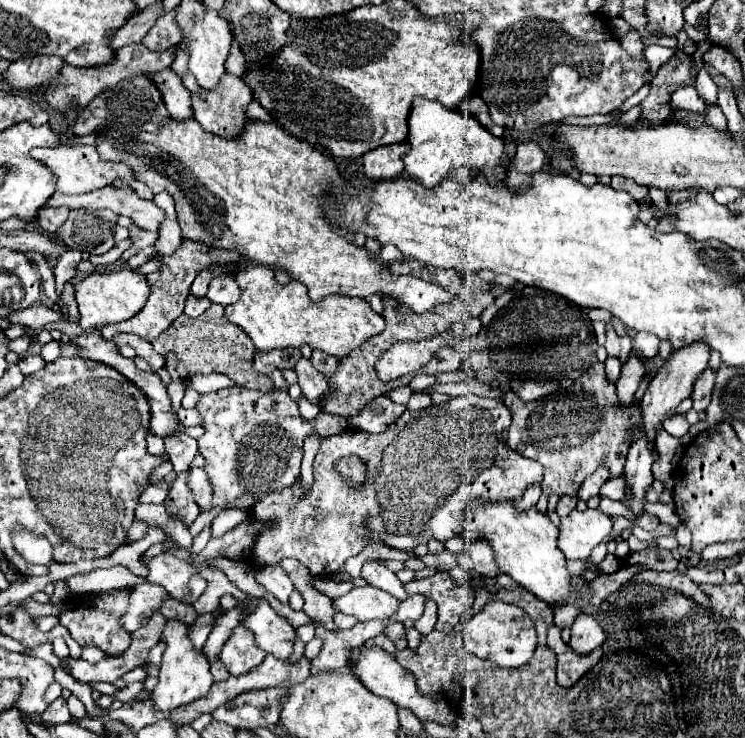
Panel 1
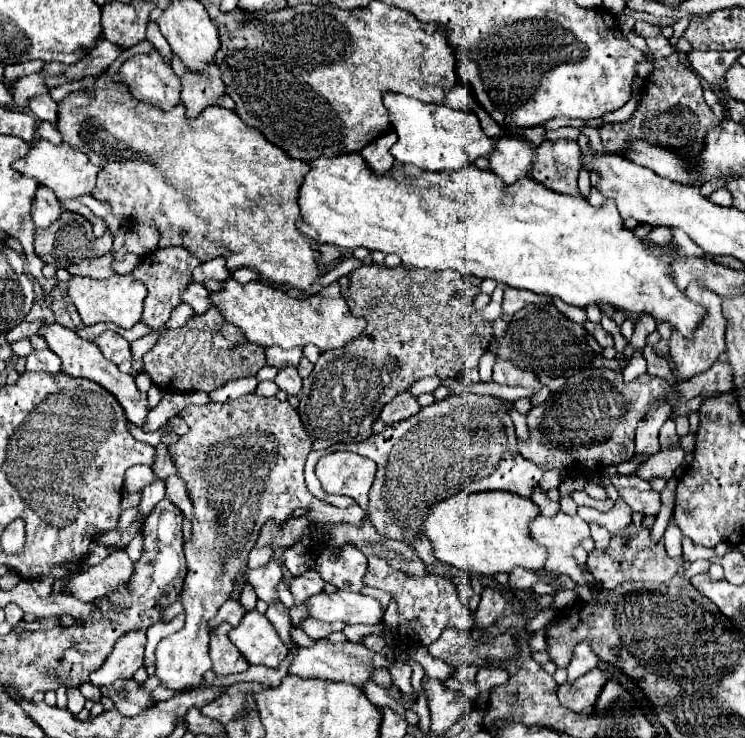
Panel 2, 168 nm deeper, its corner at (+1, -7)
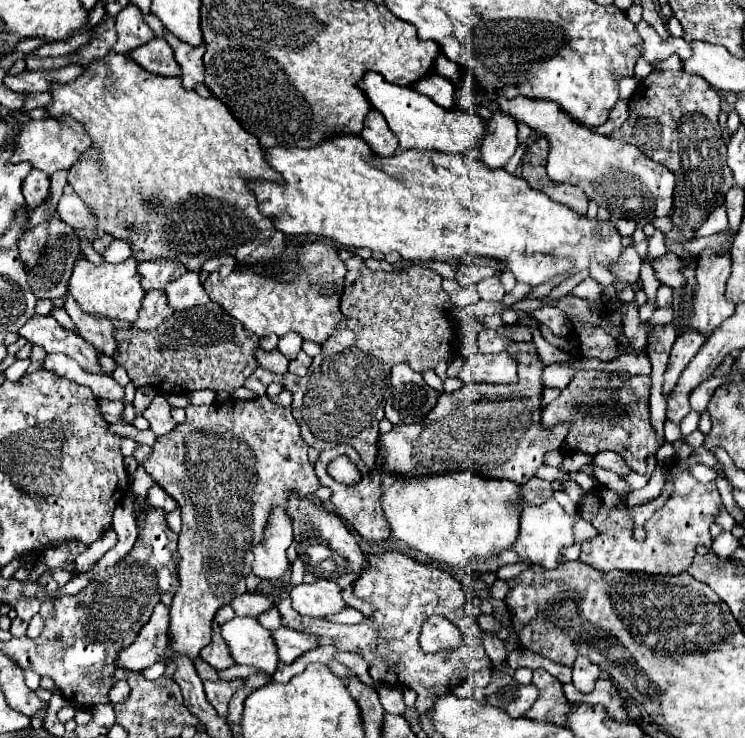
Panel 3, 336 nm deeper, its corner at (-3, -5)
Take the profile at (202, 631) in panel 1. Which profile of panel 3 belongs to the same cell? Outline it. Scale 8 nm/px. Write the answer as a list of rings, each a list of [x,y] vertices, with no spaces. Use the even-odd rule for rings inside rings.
[[[246,592],[242,596],[236,596],[230,606],[234,608],[234,612],[238,616],[260,616],[262,612],[270,610],[274,606],[276,598],[274,596],[266,596],[262,592],[258,594],[252,594],[252,592]]]

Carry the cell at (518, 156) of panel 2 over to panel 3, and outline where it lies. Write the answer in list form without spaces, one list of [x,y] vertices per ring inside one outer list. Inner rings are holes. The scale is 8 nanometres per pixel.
[[[494,112],[486,124],[484,142],[480,144],[480,160],[488,168],[502,168],[514,156],[516,146],[516,120],[508,114]]]

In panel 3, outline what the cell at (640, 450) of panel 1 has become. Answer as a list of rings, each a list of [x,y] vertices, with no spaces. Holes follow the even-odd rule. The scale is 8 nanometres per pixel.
[[[688,330],[682,336],[678,336],[678,340],[672,346],[668,370],[664,374],[664,392],[668,392],[670,388],[676,386],[678,376],[688,366],[688,362],[696,356],[696,352],[702,348],[704,342],[706,342],[706,338],[698,330]]]

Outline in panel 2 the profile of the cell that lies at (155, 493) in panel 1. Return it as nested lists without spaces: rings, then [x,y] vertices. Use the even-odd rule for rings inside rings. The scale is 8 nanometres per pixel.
[[[136,506],[136,508],[128,508],[128,510],[124,510],[122,512],[122,516],[120,516],[120,522],[118,522],[118,528],[128,528],[130,524],[134,524],[134,520],[138,518],[138,514],[140,514],[140,508]]]

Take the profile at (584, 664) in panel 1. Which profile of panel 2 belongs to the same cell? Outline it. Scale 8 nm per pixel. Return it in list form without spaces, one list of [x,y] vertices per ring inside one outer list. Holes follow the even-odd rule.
[[[594,668],[592,672],[584,674],[580,680],[576,680],[576,684],[560,684],[558,686],[558,700],[562,706],[574,710],[574,712],[592,712],[594,710],[594,702],[602,690],[602,686],[606,684],[606,674],[600,668]]]

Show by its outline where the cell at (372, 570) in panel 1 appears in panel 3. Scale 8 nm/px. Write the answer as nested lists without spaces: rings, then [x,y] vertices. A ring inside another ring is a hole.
[[[290,494],[286,514],[292,518],[292,530],[294,540],[298,542],[296,552],[298,558],[304,562],[306,572],[314,574],[316,578],[326,578],[336,582],[340,588],[346,588],[356,582],[360,576],[360,566],[364,562],[364,554],[356,542],[356,538],[348,532],[342,518],[334,512],[328,512],[322,504],[310,500],[310,498],[296,498],[296,494]]]

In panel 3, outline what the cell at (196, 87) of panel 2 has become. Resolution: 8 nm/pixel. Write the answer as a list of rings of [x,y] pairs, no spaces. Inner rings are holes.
[[[164,30],[164,40],[174,50],[176,62],[182,68],[182,84],[184,84],[184,88],[192,90],[196,84],[202,84],[204,82],[204,64],[202,64],[204,46],[188,46],[186,42],[180,42],[168,30]]]

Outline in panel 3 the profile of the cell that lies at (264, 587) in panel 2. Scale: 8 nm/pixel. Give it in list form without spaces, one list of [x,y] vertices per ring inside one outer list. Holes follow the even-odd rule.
[[[272,510],[268,518],[268,530],[264,530],[264,542],[252,548],[254,564],[252,572],[264,580],[280,578],[288,570],[286,548],[292,544],[292,522],[284,510]]]

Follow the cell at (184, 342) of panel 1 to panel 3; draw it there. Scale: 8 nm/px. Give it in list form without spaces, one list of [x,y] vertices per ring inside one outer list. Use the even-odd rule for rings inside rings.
[[[214,302],[174,312],[156,330],[138,332],[118,326],[114,328],[114,334],[116,342],[120,342],[120,354],[116,354],[114,360],[118,366],[126,368],[130,382],[136,388],[152,386],[166,394],[190,394],[202,388],[232,392],[244,386],[246,378],[258,366],[254,352],[260,338],[250,330],[244,330],[236,318]]]

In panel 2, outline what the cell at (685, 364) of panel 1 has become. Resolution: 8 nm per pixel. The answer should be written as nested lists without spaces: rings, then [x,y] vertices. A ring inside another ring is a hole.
[[[690,284],[690,286],[686,288],[686,294],[688,294],[690,300],[694,300],[694,302],[706,306],[708,316],[704,318],[704,322],[700,324],[700,328],[696,330],[696,334],[692,336],[692,340],[682,338],[678,332],[672,334],[672,340],[670,340],[670,358],[672,358],[672,362],[670,362],[670,370],[672,370],[674,380],[690,380],[692,376],[706,372],[706,370],[718,360],[718,354],[724,352],[726,320],[724,320],[722,310],[720,310],[720,302],[722,302],[722,300],[720,300],[714,292],[706,290],[706,288],[700,286],[700,284]]]

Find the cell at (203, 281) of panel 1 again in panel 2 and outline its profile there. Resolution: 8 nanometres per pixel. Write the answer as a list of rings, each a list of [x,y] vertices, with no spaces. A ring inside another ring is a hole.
[[[214,258],[210,262],[204,262],[194,272],[194,280],[198,280],[198,282],[206,282],[206,280],[224,282],[228,276],[230,276],[230,270],[226,268],[226,260],[224,258]]]

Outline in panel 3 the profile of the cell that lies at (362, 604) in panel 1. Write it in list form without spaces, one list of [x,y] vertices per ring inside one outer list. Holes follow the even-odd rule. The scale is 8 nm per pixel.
[[[316,580],[314,584],[298,584],[290,592],[292,606],[302,616],[324,618],[326,614],[336,614],[344,610],[340,598],[340,588],[330,580]]]

